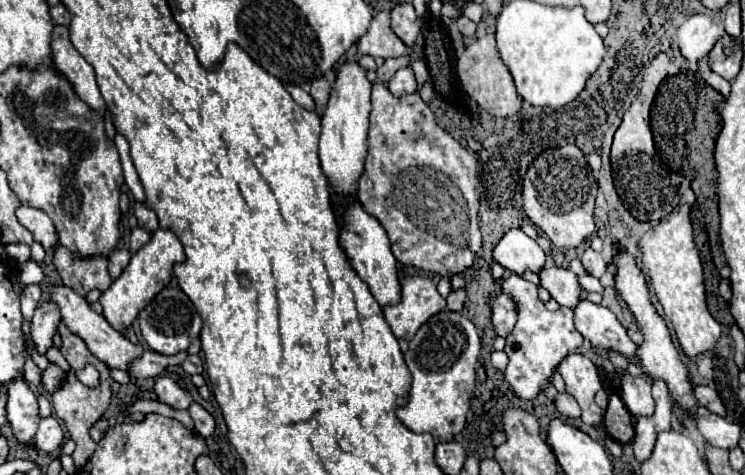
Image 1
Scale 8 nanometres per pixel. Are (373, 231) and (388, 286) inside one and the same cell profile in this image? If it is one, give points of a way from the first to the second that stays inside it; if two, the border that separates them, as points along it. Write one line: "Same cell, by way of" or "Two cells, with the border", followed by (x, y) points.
Same cell, by way of (383, 259)

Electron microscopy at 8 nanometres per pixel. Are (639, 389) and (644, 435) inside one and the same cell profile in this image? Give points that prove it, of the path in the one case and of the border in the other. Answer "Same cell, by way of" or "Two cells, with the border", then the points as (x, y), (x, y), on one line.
Two cells, with the border (634, 417), (649, 417), (652, 416), (652, 413), (655, 413), (656, 404), (652, 395), (652, 388), (650, 385), (651, 382)

